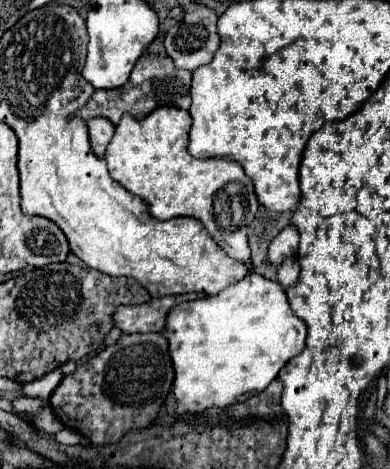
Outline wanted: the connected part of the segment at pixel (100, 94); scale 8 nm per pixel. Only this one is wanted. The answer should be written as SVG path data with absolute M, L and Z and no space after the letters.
M146 52L136 62L136 66L124 86L114 88L114 90L96 90L90 96L88 104L84 108L80 108L80 112L76 112L76 116L80 116L82 120L104 116L112 124L118 124L122 114L126 114L126 112L134 118L144 118L154 108L160 108L160 106L176 106L176 108L188 110L190 108L190 82L192 82L192 74L188 70L178 70L166 54Z

